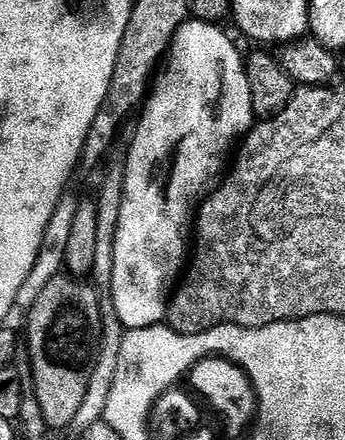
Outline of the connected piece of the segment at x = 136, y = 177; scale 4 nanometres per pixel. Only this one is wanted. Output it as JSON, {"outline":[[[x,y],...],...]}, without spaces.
{"outline":[[[196,18],[181,28],[179,38],[171,45],[173,62],[169,68],[173,72],[163,73],[161,80],[165,84],[152,89],[144,109],[145,116],[127,153],[125,197],[115,234],[113,274],[115,309],[126,330],[134,326],[154,328],[168,317],[170,299],[191,256],[195,217],[215,181],[226,171],[225,155],[229,147],[248,136],[255,124],[245,60],[223,29]]]}

